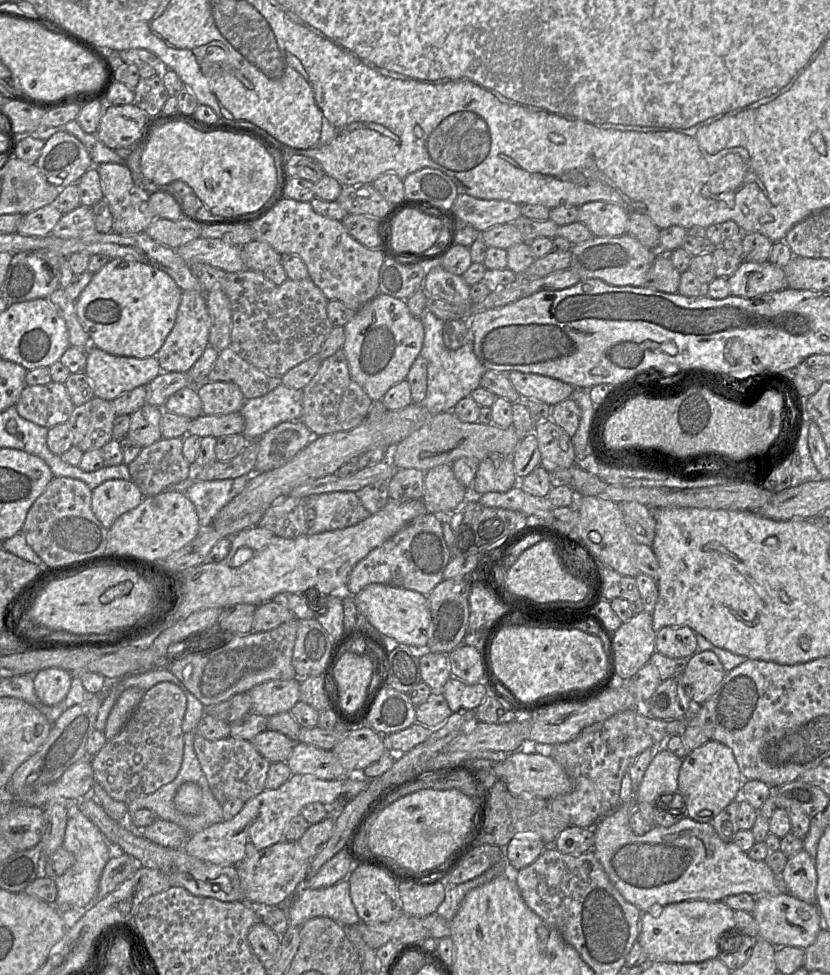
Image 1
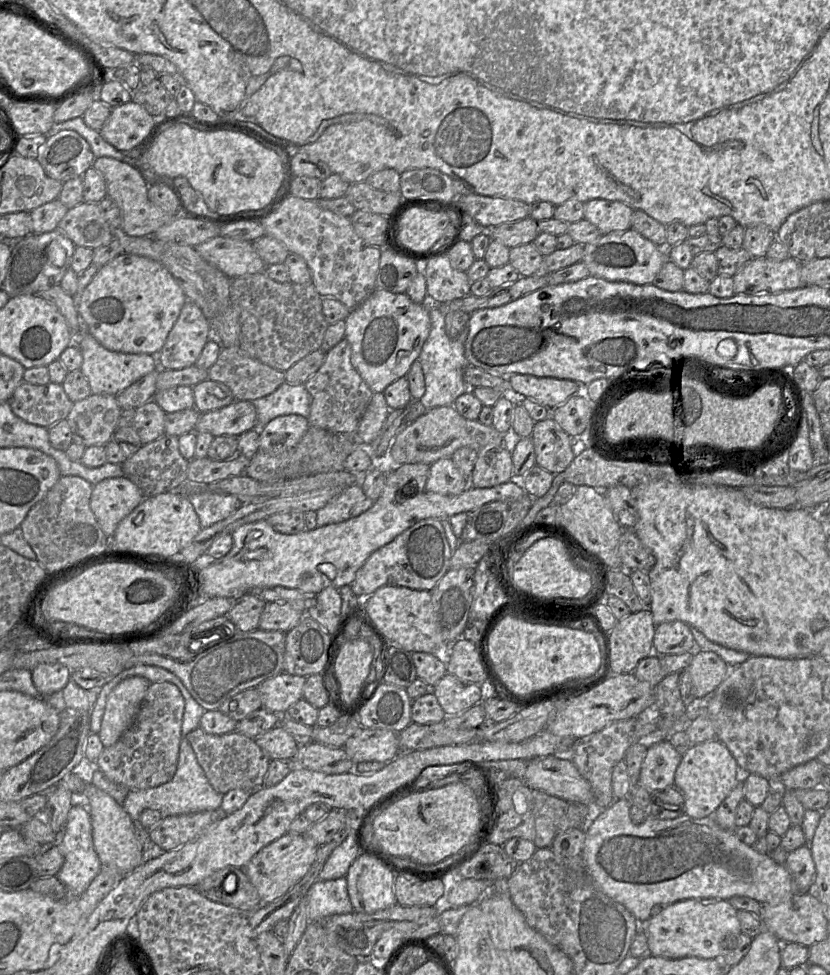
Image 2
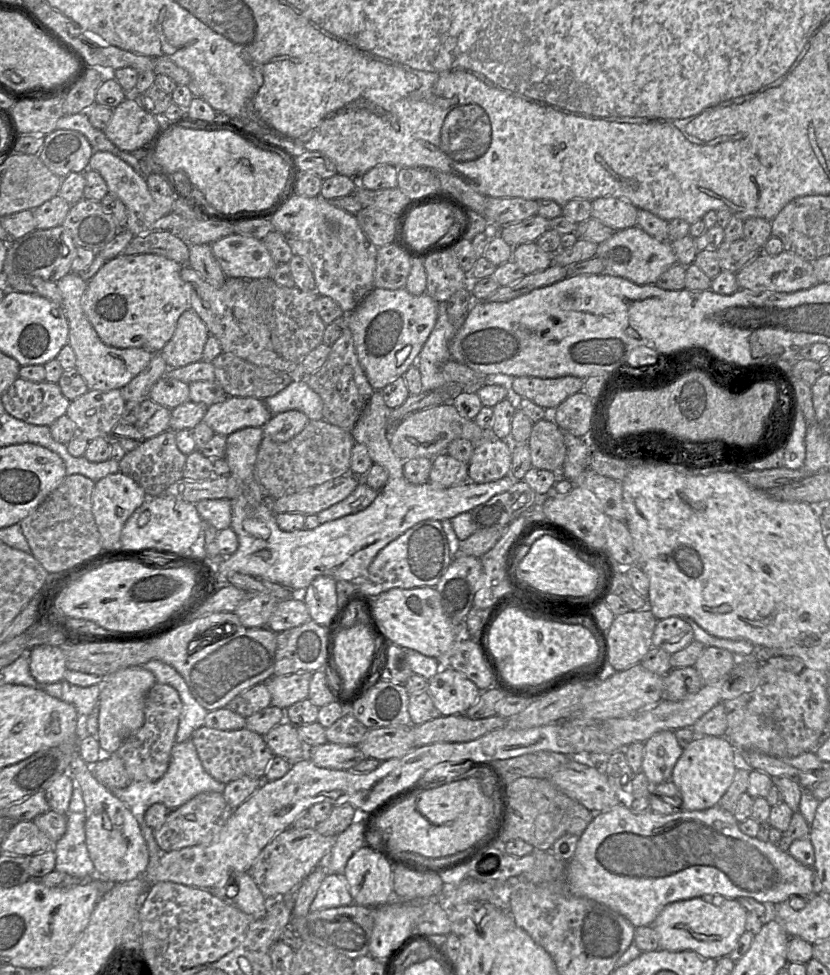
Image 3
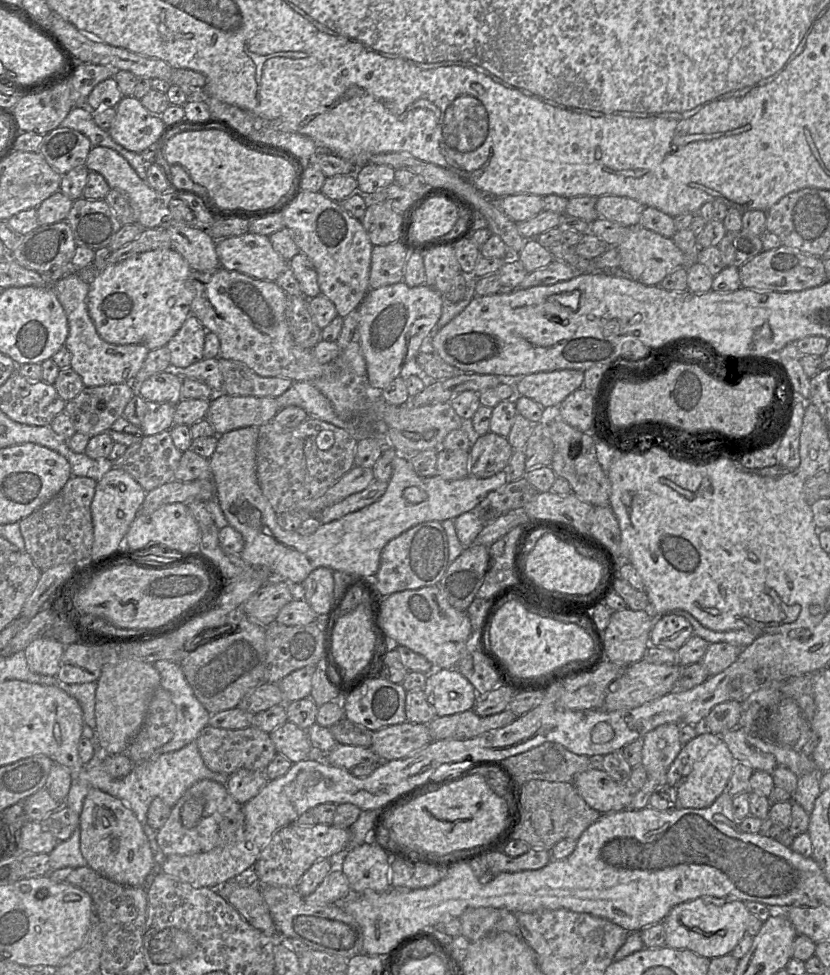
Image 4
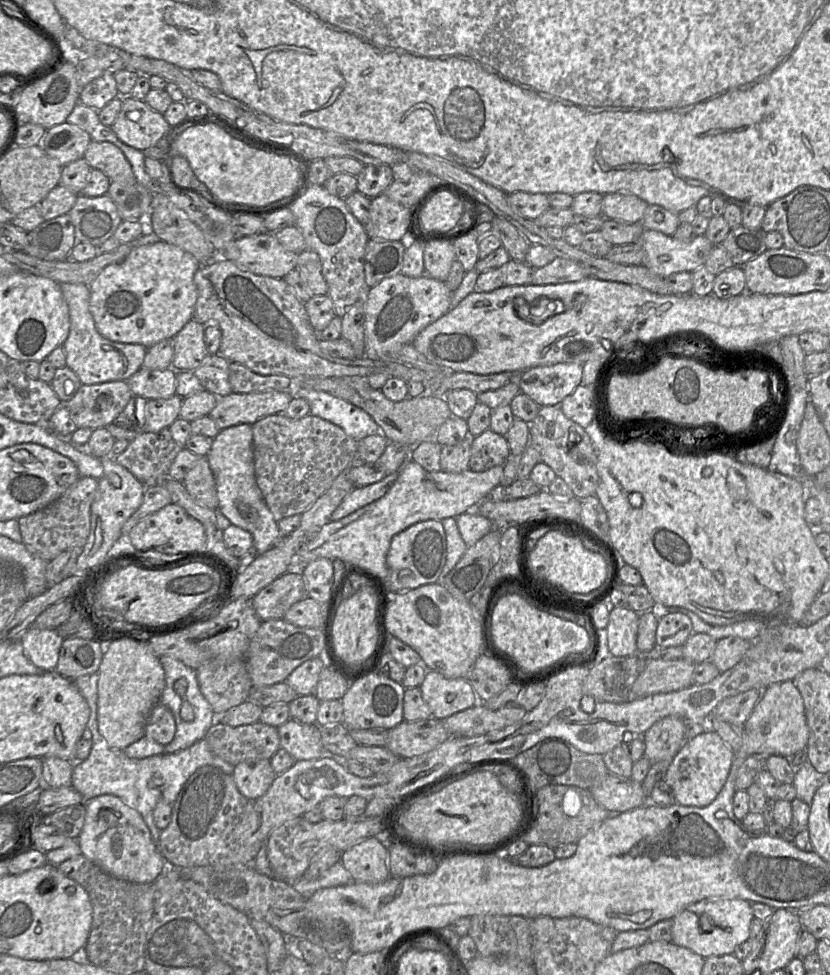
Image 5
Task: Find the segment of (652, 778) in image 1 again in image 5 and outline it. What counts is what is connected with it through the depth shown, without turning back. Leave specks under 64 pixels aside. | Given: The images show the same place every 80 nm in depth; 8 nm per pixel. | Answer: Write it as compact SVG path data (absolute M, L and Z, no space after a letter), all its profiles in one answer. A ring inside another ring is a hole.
M668 716L654 723L643 735L644 757L651 765L672 760L682 748L685 740L684 722L681 718Z

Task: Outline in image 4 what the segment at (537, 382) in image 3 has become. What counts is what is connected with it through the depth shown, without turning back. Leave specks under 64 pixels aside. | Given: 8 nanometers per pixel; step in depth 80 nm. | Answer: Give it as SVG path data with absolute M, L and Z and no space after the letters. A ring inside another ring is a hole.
M575 369L537 372L519 378L515 384L516 395L534 400L547 411L556 410L572 392L581 388L584 372Z

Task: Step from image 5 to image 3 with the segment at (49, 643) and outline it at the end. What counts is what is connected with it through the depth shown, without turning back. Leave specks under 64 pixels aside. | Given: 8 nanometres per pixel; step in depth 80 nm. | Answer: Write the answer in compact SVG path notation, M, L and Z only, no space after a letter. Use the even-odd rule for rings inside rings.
M41 645L28 651L32 676L40 683L61 682L64 679L66 656L58 646Z

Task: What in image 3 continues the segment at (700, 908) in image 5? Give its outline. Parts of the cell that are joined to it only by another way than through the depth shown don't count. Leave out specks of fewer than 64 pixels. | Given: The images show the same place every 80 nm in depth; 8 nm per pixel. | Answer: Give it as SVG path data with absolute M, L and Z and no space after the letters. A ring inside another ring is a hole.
M692 898L674 902L665 908L650 925L659 936L659 948L670 952L693 951L705 958L728 956L746 931L747 910L736 899L725 899L720 905Z

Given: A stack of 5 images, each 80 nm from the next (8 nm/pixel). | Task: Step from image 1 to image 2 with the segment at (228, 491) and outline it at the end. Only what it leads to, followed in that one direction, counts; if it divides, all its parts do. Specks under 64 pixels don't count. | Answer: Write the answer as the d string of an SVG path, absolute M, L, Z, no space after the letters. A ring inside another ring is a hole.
M211 491L193 492L188 497L199 517L202 529L227 518L241 505L233 495Z

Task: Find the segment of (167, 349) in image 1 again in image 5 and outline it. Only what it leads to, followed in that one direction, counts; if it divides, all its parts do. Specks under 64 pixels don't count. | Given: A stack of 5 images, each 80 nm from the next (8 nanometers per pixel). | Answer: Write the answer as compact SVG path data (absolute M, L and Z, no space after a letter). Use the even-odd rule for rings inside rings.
M195 318L188 321L172 339L172 368L176 371L193 371L209 355L205 343L205 325Z

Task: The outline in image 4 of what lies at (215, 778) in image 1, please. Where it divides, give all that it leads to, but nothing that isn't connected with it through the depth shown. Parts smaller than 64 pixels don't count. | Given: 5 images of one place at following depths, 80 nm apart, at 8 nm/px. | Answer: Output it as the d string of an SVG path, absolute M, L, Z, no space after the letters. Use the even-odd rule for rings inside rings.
M207 725L196 739L202 759L213 772L232 775L240 769L264 772L277 751L270 735L255 726L243 729L223 729Z

